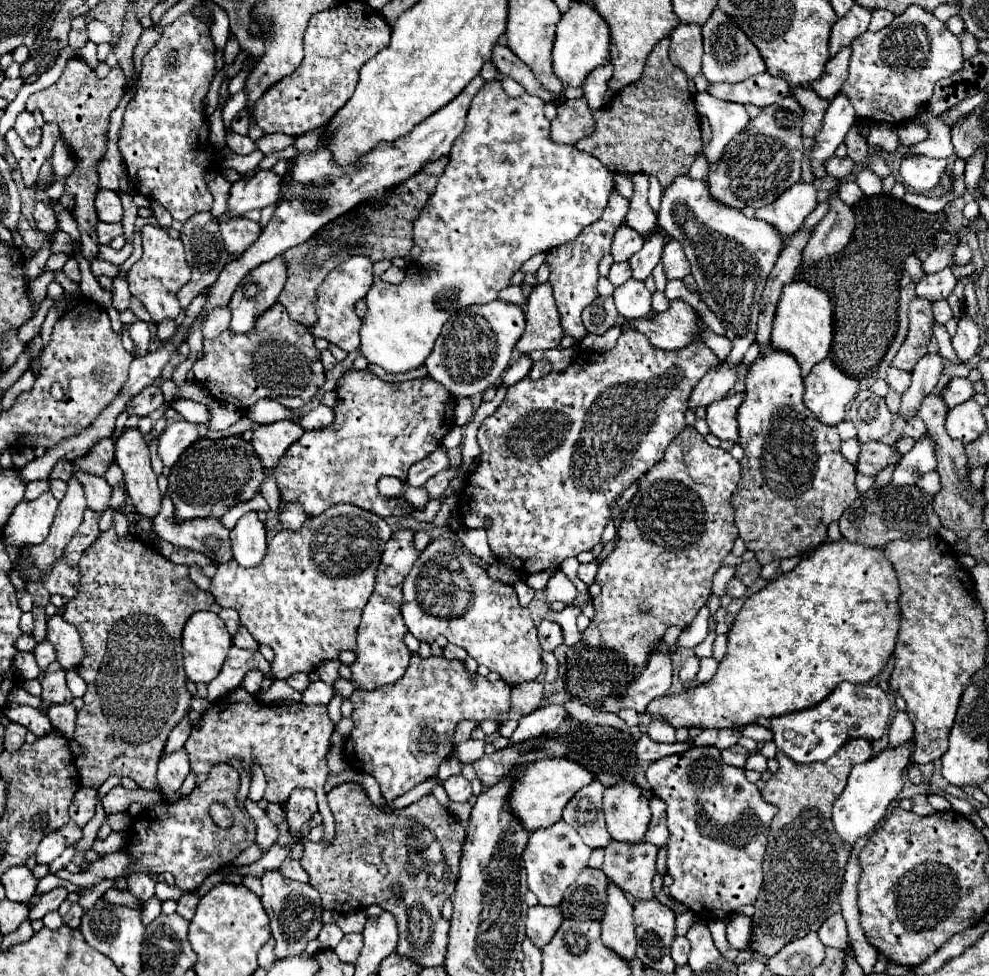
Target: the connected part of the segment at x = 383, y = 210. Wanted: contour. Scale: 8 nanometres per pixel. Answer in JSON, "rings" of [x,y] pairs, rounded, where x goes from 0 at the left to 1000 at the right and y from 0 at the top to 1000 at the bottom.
{"rings":[[[453,159],[437,167],[431,167],[421,179],[406,185],[406,190],[398,190],[398,194],[394,194],[382,208],[372,206],[362,210],[360,214],[328,231],[315,245],[311,245],[311,249],[305,249],[303,253],[295,253],[289,259],[285,259],[291,276],[291,286],[281,308],[291,317],[293,325],[305,331],[307,335],[315,335],[322,327],[320,296],[330,286],[330,280],[334,280],[338,274],[342,274],[356,261],[368,261],[376,269],[382,269],[386,265],[413,263],[415,255],[419,253],[419,247],[417,247],[419,224],[431,212],[433,202],[441,192],[445,179],[449,177],[451,169],[453,169]]]}

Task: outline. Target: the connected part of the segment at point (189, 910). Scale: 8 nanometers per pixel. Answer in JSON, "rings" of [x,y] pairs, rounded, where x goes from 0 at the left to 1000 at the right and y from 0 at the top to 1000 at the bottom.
{"rings":[[[194,913],[194,915],[186,915],[182,921],[180,921],[180,935],[186,940],[186,942],[194,942],[196,940],[196,933],[198,933],[198,927],[200,927],[200,923],[202,923],[202,917],[198,915],[198,913]]]}

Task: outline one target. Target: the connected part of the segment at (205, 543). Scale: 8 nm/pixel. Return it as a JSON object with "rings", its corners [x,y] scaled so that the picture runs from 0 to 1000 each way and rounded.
{"rings":[[[170,507],[164,511],[164,522],[156,530],[156,546],[178,560],[200,565],[220,577],[235,573],[231,542],[220,532],[194,532],[179,535],[176,518]]]}

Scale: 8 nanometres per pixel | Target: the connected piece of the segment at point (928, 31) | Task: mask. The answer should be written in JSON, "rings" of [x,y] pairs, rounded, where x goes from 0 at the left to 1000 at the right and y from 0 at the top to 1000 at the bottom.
{"rings":[[[920,5],[898,28],[886,34],[872,34],[861,46],[857,81],[849,91],[859,99],[866,120],[908,128],[926,118],[926,112],[942,99],[946,83],[969,75],[975,69],[971,38],[961,34],[957,24],[930,5]]]}

